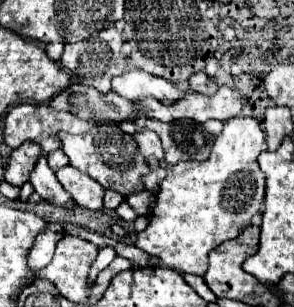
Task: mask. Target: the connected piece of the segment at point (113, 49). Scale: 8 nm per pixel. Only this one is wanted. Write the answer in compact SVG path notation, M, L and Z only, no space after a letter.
M114 25L94 33L92 37L88 37L84 41L66 43L64 55L62 55L62 65L72 75L76 75L78 81L86 83L86 85L92 85L100 93L108 93L110 91L110 79L114 75L124 73L126 63L128 63L128 55L124 53L124 39L122 39L122 33Z

